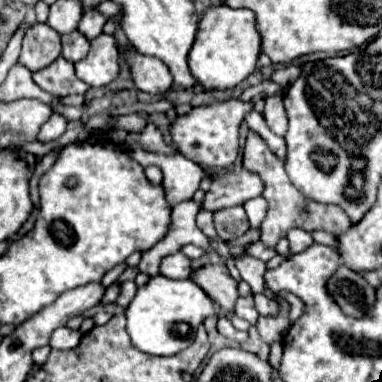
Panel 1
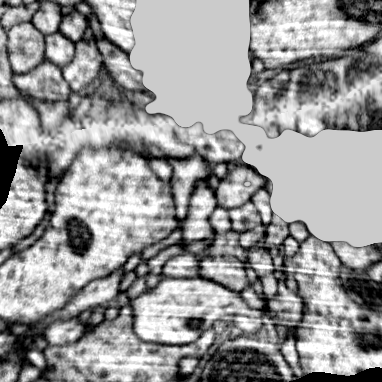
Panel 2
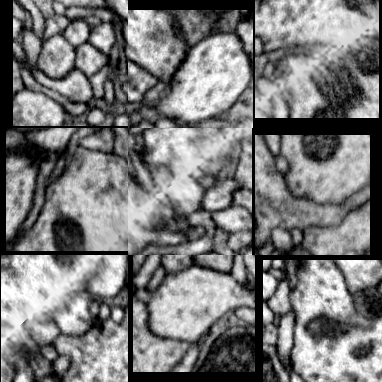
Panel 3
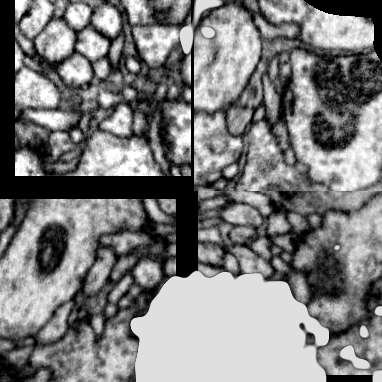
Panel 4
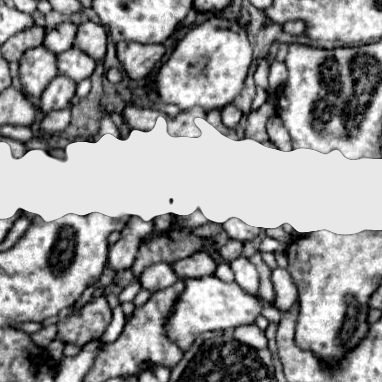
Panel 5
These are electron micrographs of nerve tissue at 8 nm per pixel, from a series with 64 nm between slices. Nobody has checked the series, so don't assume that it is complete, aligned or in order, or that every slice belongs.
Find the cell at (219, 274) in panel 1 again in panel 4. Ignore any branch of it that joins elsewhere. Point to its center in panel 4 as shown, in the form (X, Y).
(204, 253)

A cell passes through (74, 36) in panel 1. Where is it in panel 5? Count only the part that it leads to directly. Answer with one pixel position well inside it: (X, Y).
(73, 63)

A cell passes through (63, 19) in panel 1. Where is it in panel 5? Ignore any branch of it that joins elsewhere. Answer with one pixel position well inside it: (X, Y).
(59, 40)

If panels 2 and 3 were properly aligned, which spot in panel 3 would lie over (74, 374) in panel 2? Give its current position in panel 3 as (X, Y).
(84, 374)

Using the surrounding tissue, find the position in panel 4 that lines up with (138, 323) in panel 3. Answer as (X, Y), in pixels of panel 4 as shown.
(109, 337)

